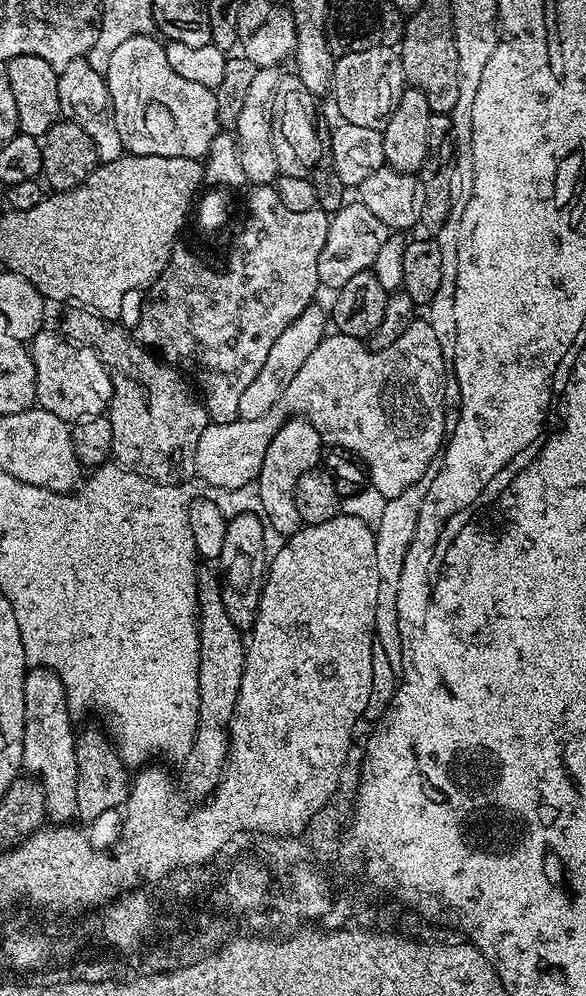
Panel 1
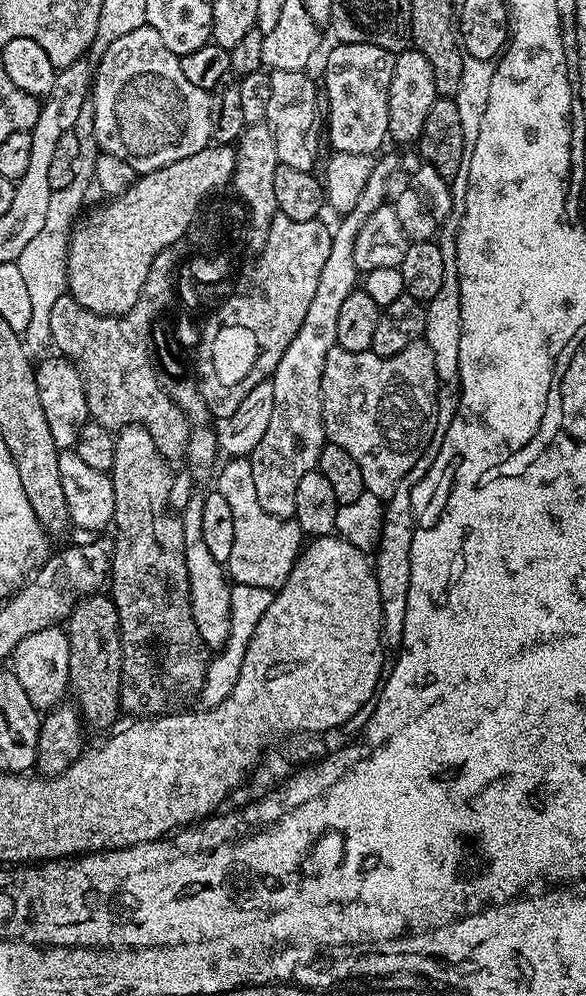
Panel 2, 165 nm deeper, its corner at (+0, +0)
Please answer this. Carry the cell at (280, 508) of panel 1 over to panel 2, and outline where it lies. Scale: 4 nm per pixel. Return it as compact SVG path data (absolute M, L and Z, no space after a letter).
M399 155L383 156L373 163L370 178L366 178L366 190L362 190L362 198L358 198L358 206L339 217L340 225L335 225L330 255L322 265L322 278L318 278L318 291L310 301L306 322L302 322L302 330L298 330L294 342L286 346L282 362L278 362L270 377L274 386L274 414L270 414L270 426L266 426L266 434L262 434L262 442L258 442L250 461L257 500L266 514L279 520L295 517L294 493L298 491L298 482L302 474L316 468L320 451L326 443L322 414L322 370L326 366L326 354L337 347L338 310L342 310L342 302L346 302L346 298L350 298L350 294L358 288L354 238L358 238L362 222L366 222L366 218L370 218L378 206L386 203L388 181L400 165Z

